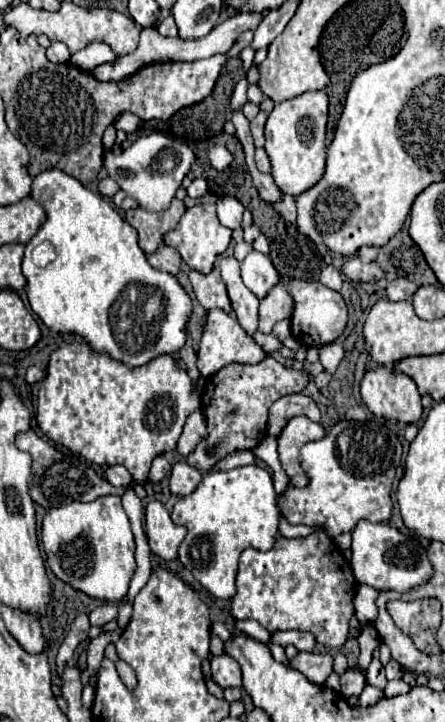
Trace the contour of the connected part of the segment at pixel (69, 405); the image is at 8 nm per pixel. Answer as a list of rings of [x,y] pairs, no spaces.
[[[87,342],[65,344],[51,354],[47,376],[39,384],[35,418],[49,440],[99,466],[121,464],[131,472],[131,486],[121,496],[137,544],[137,570],[127,592],[129,602],[133,602],[151,576],[149,546],[143,532],[143,506],[133,492],[133,486],[147,480],[155,456],[171,452],[177,446],[187,416],[197,408],[199,394],[195,392],[191,378],[169,354],[161,354],[143,366],[129,368],[123,362],[113,360],[107,352],[93,350]]]

